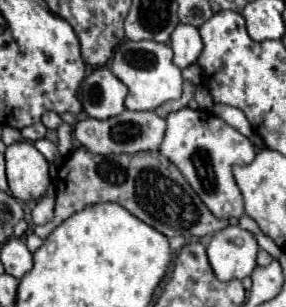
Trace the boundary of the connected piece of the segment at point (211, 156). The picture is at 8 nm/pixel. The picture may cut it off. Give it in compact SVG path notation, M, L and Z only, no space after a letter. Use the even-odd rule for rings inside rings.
M182 108L178 112L168 114L166 124L168 128L160 144L160 154L178 166L178 170L190 182L192 190L200 196L200 200L208 206L208 210L216 218L220 220L240 218L244 214L244 202L242 202L242 192L234 182L232 166L250 164L254 160L256 152L252 142L246 136L242 136L238 130L222 122L220 118L208 116L204 120L200 118L198 110L190 110L190 108Z

